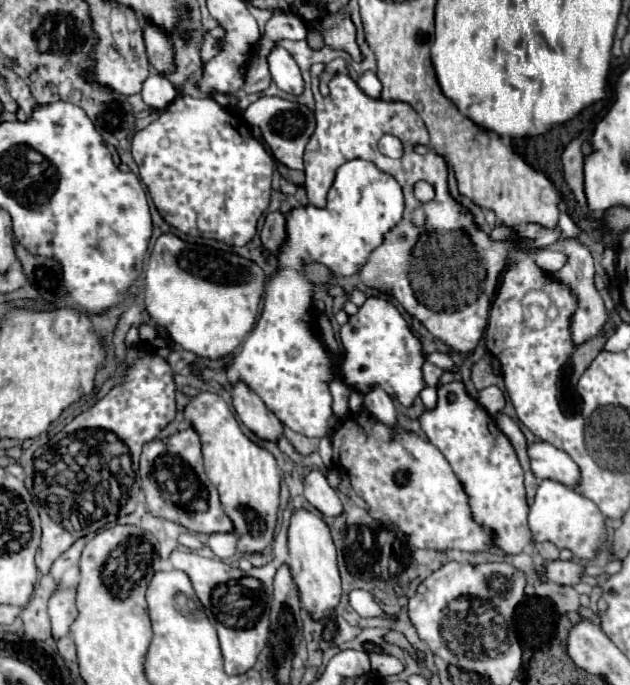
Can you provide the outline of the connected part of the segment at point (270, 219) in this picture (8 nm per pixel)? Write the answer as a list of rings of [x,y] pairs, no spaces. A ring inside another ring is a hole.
[[[274,211],[274,213],[268,213],[266,215],[266,221],[264,221],[264,227],[260,231],[260,237],[262,237],[262,243],[264,247],[276,255],[278,249],[280,249],[280,243],[284,241],[284,235],[286,235],[286,229],[284,229],[284,215],[280,211]]]

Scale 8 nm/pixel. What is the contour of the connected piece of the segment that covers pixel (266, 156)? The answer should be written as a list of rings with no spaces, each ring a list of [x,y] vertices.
[[[180,95],[162,111],[154,123],[134,135],[132,157],[158,213],[178,231],[218,239],[236,247],[246,245],[254,237],[256,223],[270,203],[274,159],[252,135],[244,117],[236,117],[234,111],[220,107],[212,97],[196,99],[190,95]]]

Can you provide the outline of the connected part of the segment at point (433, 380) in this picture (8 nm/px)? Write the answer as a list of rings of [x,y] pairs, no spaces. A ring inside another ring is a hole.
[[[424,363],[422,375],[424,375],[424,381],[426,381],[430,387],[436,387],[436,385],[438,385],[438,377],[442,375],[442,371],[440,371],[440,367],[436,367],[436,365],[432,365],[432,363]]]

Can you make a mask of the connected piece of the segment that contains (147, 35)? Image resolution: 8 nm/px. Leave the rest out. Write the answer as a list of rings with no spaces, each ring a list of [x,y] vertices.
[[[144,23],[144,43],[148,51],[148,61],[154,67],[154,71],[166,73],[174,69],[172,43],[170,43],[170,37],[162,29],[154,27],[152,23]]]

